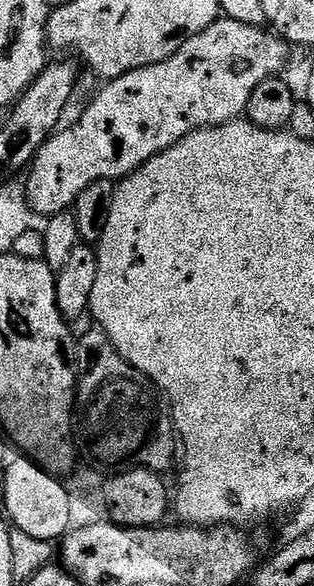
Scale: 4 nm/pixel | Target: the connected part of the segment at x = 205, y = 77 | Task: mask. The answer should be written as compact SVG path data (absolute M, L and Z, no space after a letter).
M220 18L215 21L213 26L209 26L209 30L205 30L201 34L189 38L189 42L185 42L185 46L181 46L181 50L177 50L177 54L173 54L165 62L157 62L153 66L138 68L117 77L115 80L104 83L102 85L104 88L96 94L95 101L80 114L79 121L72 128L65 129L66 127L64 127L62 130L52 134L41 145L39 153L31 161L29 171L26 173L26 176L28 175L27 178L25 176L25 185L27 202L30 205L32 213L36 217L46 218L48 216L56 216L59 212L66 212L74 205L75 199L81 194L81 190L85 190L85 186L89 186L98 180L114 180L118 182L124 176L130 176L131 173L136 172L145 162L152 160L158 152L169 150L177 142L181 142L181 138L193 134L197 129L216 128L219 124L227 124L231 120L240 119L246 113L249 98L253 98L253 90L257 90L257 86L261 86L261 82L278 77L284 71L284 68L287 66L288 51L289 45L287 41L266 27L255 27L253 25L246 25L243 22Z

